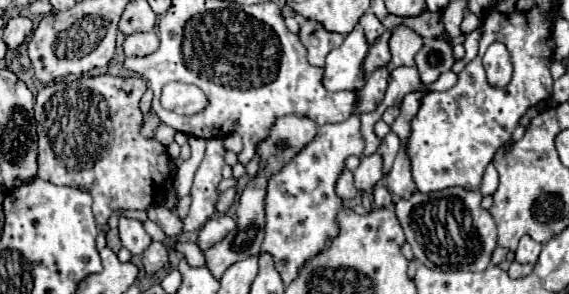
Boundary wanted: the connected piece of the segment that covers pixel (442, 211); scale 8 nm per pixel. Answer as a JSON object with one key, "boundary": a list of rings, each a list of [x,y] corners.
{"boundary":[[[461,186],[437,192],[413,192],[409,198],[399,198],[397,218],[413,248],[415,258],[431,270],[471,270],[481,272],[491,262],[491,252],[497,246],[497,230],[489,210],[481,208],[481,194]]]}

